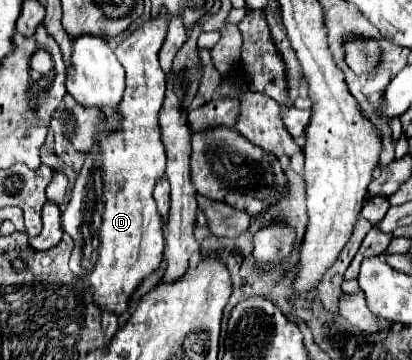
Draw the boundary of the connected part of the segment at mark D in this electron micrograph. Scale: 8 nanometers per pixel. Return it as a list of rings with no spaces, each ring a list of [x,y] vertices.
[[[160,16],[156,22],[148,20],[114,50],[118,60],[122,60],[126,68],[126,92],[122,104],[118,106],[118,112],[122,112],[124,120],[118,130],[110,132],[108,136],[100,136],[94,142],[92,150],[86,154],[86,162],[74,184],[72,198],[62,212],[62,230],[68,232],[74,240],[70,270],[84,272],[84,266],[88,266],[88,280],[94,290],[94,304],[100,308],[100,312],[116,312],[116,316],[124,316],[128,312],[130,296],[138,290],[146,276],[154,274],[160,268],[162,262],[164,224],[162,216],[158,214],[152,190],[156,180],[164,176],[166,166],[166,152],[160,142],[158,126],[158,112],[162,108],[166,90],[166,74],[158,64],[158,50],[166,38],[166,28],[168,22],[164,20],[164,16]]]

